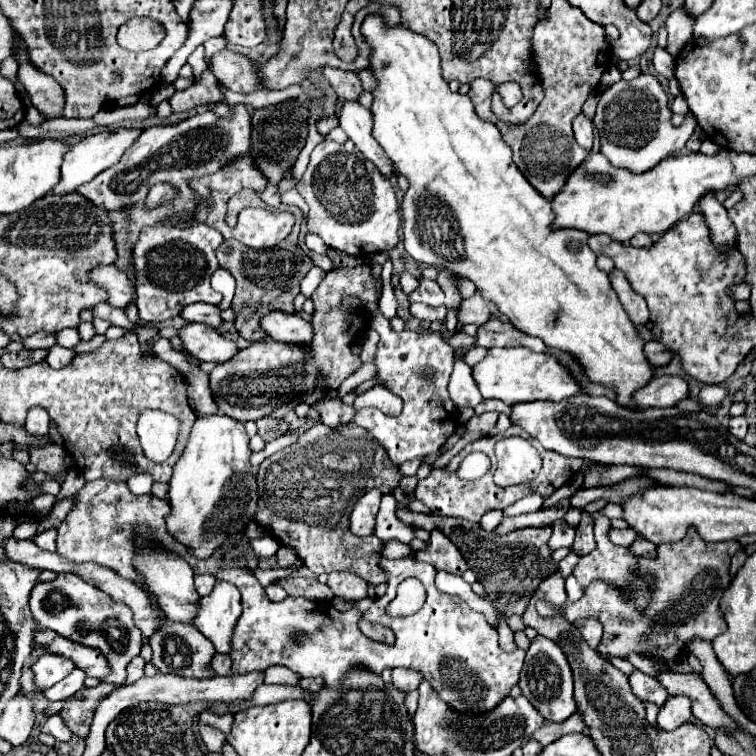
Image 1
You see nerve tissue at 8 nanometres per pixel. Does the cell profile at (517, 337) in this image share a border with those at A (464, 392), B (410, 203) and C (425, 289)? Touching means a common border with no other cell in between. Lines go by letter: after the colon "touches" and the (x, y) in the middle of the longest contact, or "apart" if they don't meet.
A: apart
B: touches (527, 334)
C: apart

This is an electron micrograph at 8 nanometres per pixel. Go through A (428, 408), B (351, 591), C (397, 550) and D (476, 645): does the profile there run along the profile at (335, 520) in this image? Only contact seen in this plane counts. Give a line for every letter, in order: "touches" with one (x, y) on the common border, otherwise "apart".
A: touches (376, 441)
B: touches (351, 573)
C: touches (379, 550)
D: touches (383, 570)

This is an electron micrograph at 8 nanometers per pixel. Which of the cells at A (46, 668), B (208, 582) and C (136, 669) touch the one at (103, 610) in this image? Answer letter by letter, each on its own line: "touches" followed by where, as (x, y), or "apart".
A: apart
B: apart
C: touches (127, 668)

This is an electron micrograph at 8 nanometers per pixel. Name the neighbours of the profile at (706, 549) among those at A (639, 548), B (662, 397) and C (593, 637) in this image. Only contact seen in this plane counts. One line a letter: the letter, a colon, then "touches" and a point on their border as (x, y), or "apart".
A: touches (650, 557)
B: apart
C: touches (601, 625)

